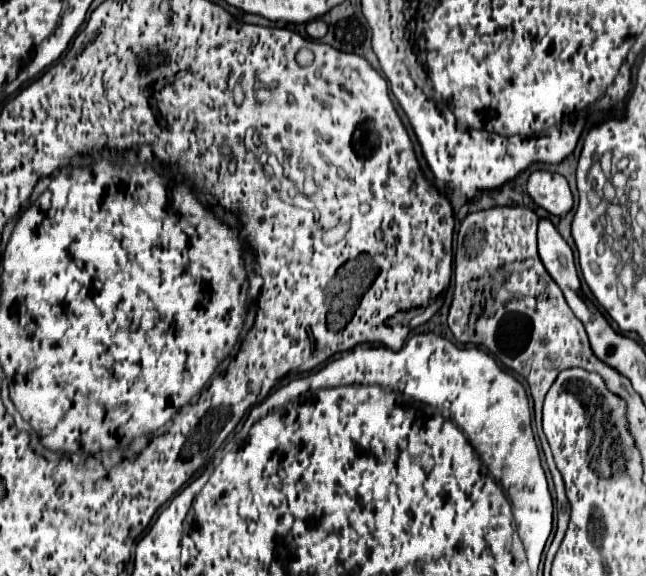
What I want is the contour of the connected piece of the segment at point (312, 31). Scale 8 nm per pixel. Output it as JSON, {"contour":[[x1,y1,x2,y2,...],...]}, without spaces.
{"contour":[[313,20,307,24,307,34,311,38,323,38,327,34,327,24,323,20]]}

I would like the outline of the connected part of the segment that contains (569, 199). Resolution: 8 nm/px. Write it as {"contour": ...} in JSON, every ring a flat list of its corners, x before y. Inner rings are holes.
{"contour":[[547,170,531,172,527,180,527,192,537,206,545,208,555,216,563,216,573,208,573,196,565,176]]}

